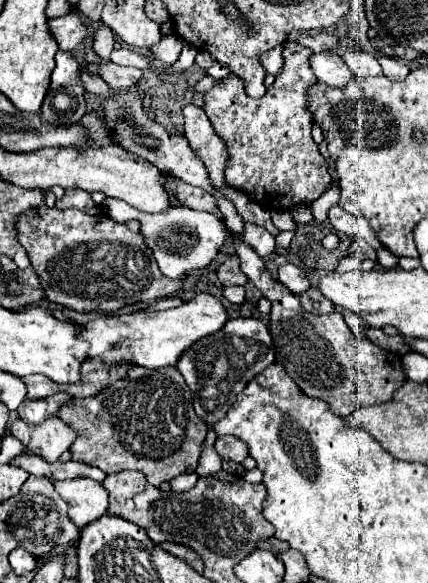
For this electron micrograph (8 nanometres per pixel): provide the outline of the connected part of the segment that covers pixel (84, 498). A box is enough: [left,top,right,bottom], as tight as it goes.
[54,478,108,528]

